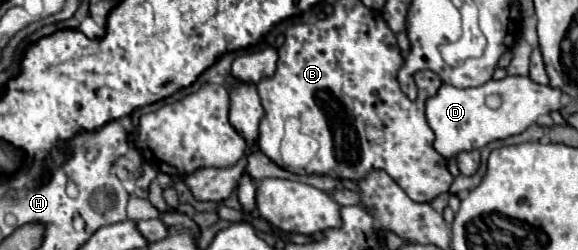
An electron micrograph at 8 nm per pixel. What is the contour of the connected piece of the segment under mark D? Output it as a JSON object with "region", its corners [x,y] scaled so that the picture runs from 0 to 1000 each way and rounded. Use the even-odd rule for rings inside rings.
{"region":[[[875,304],[869,320],[844,320],[824,352],[789,352],[765,336],[754,384],[737,400],[737,480],[751,520],[751,600],[772,648],[796,608],[830,600],[851,560],[872,560],[879,544],[907,528],[934,464],[969,440],[969,384],[962,352],[920,328],[913,304]],[[844,384],[855,384],[855,432],[844,424]]]}

